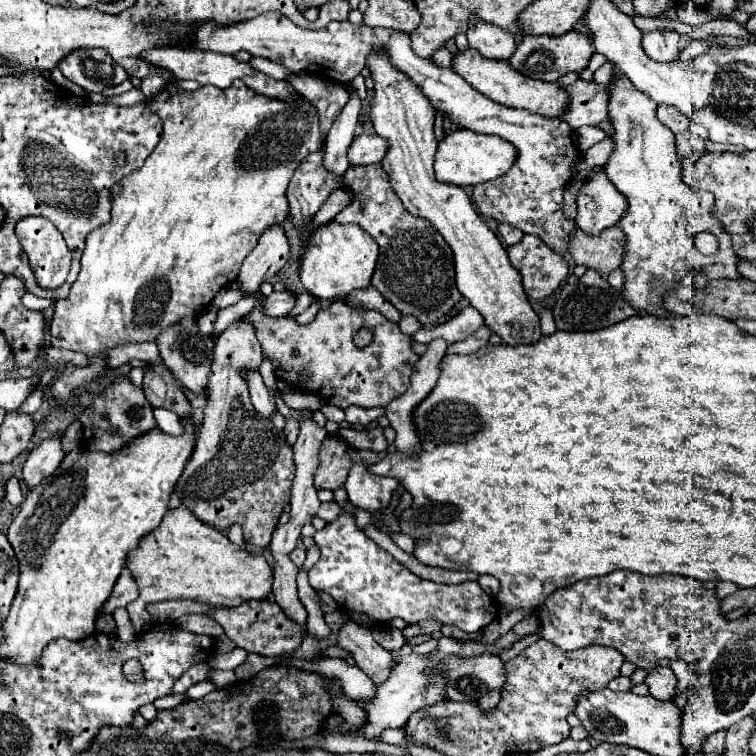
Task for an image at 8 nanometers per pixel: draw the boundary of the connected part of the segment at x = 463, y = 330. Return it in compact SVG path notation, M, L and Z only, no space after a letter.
M466 306L460 314L456 314L454 318L450 318L448 322L444 324L438 324L434 328L422 328L418 330L412 338L416 342L422 342L422 344L430 344L432 340L436 338L442 338L446 340L448 344L454 344L454 342L460 342L460 340L466 340L470 334L474 334L478 328L482 326L482 316L476 308L472 306Z

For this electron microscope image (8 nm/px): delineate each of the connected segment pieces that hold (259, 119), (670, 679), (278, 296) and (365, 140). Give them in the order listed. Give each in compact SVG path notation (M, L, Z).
M240 80L226 90L200 86L194 92L184 92L172 82L150 100L150 110L164 124L162 140L140 170L114 184L112 218L108 224L90 232L78 280L72 284L68 298L54 304L50 346L82 352L90 364L76 366L74 362L66 362L58 370L48 390L52 412L62 412L76 388L106 374L108 350L152 342L176 322L198 318L218 290L236 282L240 266L252 252L262 230L286 220L286 188L294 168L322 144L318 114L308 100L286 104L252 92Z
M656 666L644 680L656 700L672 700L676 696L676 674L670 666Z
M272 292L266 298L266 314L270 316L286 316L296 306L296 294L284 292Z
M356 136L352 146L350 146L350 152L348 152L348 158L350 158L350 164L378 164L384 156L386 156L386 150L390 148L388 140L382 138L382 136Z

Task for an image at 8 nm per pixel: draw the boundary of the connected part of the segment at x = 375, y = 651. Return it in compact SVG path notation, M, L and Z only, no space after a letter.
M344 622L338 630L338 648L352 654L358 668L362 668L374 684L380 684L390 674L392 654L374 642L372 630L354 622Z

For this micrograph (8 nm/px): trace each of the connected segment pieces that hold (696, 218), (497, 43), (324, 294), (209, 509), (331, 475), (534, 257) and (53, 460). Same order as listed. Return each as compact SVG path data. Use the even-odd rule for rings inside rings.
M614 74L616 82L612 86L612 96L610 96L610 104L608 104L608 112L610 112L610 120L614 126L614 152L610 154L604 170L606 176L610 178L610 182L628 198L628 212L622 218L622 222L618 224L624 232L626 232L626 256L622 262L622 272L624 272L624 286L620 290L622 298L636 310L660 316L660 318L672 318L674 314L668 312L664 308L664 298L682 284L682 280L686 278L688 272L696 270L696 286L702 288L708 280L740 280L742 274L738 272L738 254L732 248L732 238L724 232L720 220L716 220L712 216L714 212L714 196L706 190L692 190L686 186L686 182L682 180L682 164L680 158L676 154L676 136L656 118L656 104L644 94L638 92L630 80L626 80L626 76L622 74ZM698 232L712 232L718 240L720 240L720 250L712 256L704 256L700 254L700 250L696 248L696 234Z
M470 20L466 36L470 48L478 50L490 60L510 60L516 50L514 38L510 38L506 32L500 32L500 28L494 28L492 24L482 24L480 20Z
M328 222L310 236L306 252L302 254L298 278L310 294L322 300L344 298L354 288L366 288L370 284L374 266L378 258L378 244L356 224Z
M242 318L232 322L216 338L204 422L194 454L176 482L176 494L198 520L218 530L238 522L244 530L244 538L264 548L270 544L284 506L290 504L294 462L292 448L286 444L284 434L278 432L270 420L262 420L250 404L248 382L242 370L258 370L260 364L262 350L254 328Z
M326 436L320 448L320 466L316 474L316 488L328 488L328 490L338 490L344 486L350 468L358 462L374 464L384 456L384 452L374 454L366 450L356 450L348 444L344 444L342 438L338 436Z
M524 236L522 242L508 246L506 250L514 268L522 272L526 294L534 300L552 296L568 276L564 256L550 250L538 236Z
M50 438L50 440L44 440L42 444L38 444L30 452L30 456L22 468L24 486L28 490L36 488L46 476L52 476L60 468L62 458L64 458L64 452L60 446L60 438Z

